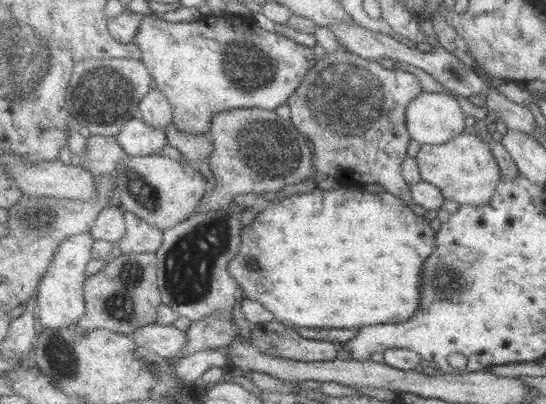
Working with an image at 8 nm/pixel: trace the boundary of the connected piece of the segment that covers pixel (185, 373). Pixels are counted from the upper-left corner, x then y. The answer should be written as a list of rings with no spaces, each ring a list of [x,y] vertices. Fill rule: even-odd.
[[[227,348],[200,350],[173,363],[177,377],[184,384],[200,382],[204,373],[212,366],[221,366],[231,370],[231,358]]]

